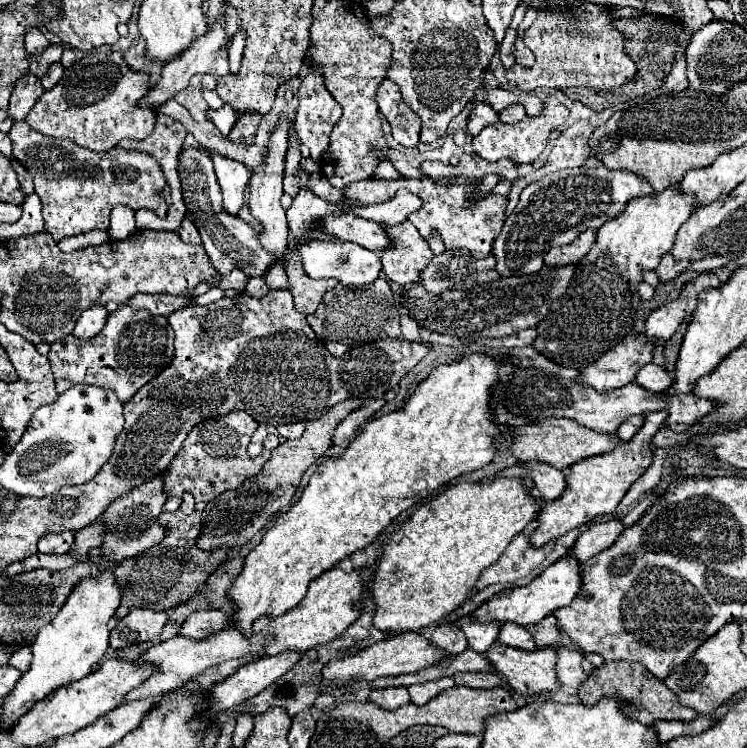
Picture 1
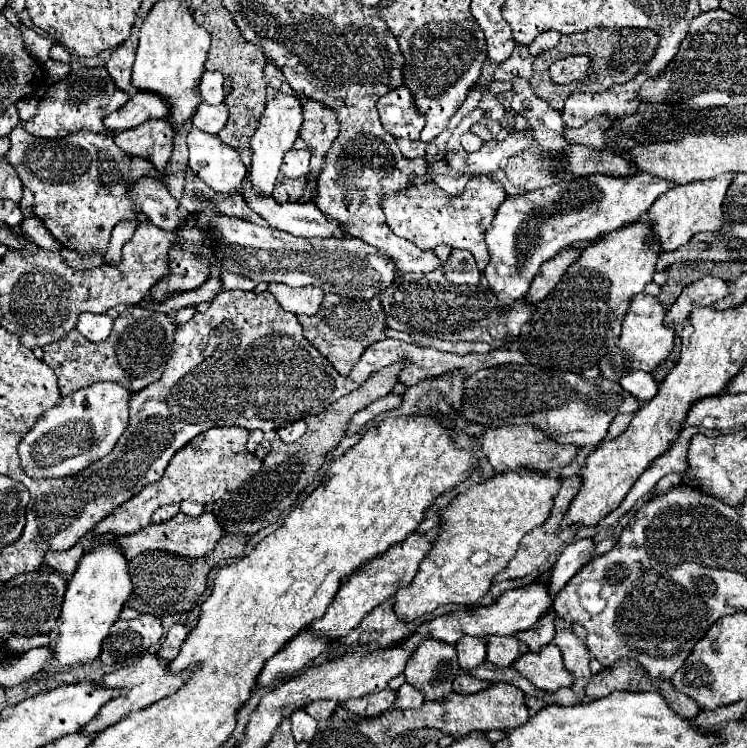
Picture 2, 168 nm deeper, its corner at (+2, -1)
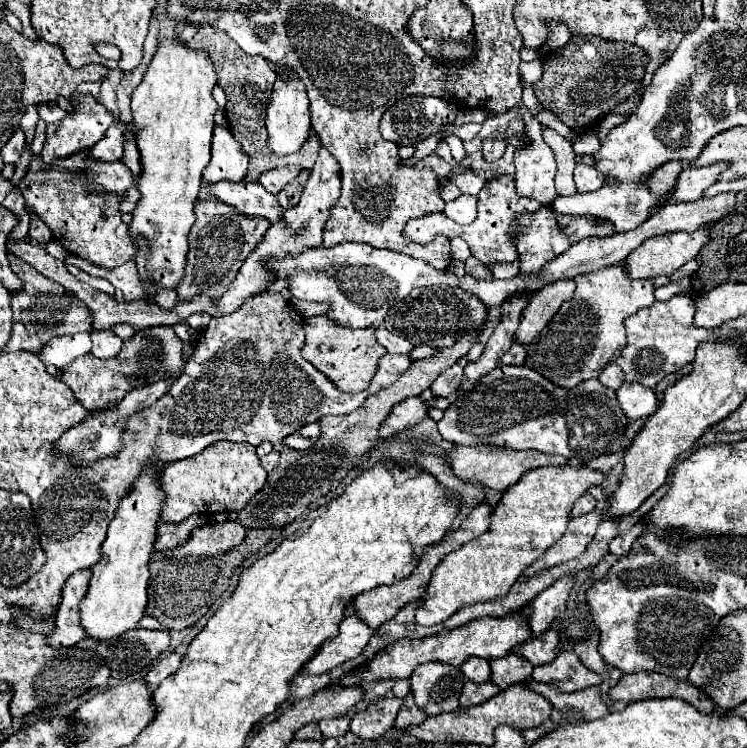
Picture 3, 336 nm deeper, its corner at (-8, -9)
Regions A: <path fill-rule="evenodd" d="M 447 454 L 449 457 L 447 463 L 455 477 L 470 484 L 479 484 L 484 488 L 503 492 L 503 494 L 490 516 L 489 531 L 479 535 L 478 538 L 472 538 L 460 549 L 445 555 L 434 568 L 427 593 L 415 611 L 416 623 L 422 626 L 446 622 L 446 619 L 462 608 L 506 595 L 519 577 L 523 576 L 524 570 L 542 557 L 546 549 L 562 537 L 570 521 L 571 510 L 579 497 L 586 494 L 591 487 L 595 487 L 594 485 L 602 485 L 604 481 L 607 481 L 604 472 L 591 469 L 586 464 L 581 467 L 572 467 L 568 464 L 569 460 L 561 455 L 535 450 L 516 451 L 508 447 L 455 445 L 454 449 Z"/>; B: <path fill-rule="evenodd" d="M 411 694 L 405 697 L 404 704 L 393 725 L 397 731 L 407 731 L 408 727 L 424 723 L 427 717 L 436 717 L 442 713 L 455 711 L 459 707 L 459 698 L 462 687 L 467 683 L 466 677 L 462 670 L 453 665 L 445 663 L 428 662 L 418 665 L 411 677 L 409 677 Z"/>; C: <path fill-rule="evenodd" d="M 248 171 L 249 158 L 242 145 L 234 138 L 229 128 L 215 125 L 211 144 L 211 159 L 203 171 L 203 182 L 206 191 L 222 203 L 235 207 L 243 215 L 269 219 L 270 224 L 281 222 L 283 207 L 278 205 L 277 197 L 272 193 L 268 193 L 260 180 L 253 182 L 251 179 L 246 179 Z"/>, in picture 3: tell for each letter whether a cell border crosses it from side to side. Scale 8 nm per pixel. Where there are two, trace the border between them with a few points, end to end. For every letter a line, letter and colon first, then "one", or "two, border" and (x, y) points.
A: two, border (567, 464), (532, 468), (503, 492)
B: two, border (411, 694), (415, 704), (427, 716)
C: two, border (245, 179), (240, 181), (223, 179), (204, 184)

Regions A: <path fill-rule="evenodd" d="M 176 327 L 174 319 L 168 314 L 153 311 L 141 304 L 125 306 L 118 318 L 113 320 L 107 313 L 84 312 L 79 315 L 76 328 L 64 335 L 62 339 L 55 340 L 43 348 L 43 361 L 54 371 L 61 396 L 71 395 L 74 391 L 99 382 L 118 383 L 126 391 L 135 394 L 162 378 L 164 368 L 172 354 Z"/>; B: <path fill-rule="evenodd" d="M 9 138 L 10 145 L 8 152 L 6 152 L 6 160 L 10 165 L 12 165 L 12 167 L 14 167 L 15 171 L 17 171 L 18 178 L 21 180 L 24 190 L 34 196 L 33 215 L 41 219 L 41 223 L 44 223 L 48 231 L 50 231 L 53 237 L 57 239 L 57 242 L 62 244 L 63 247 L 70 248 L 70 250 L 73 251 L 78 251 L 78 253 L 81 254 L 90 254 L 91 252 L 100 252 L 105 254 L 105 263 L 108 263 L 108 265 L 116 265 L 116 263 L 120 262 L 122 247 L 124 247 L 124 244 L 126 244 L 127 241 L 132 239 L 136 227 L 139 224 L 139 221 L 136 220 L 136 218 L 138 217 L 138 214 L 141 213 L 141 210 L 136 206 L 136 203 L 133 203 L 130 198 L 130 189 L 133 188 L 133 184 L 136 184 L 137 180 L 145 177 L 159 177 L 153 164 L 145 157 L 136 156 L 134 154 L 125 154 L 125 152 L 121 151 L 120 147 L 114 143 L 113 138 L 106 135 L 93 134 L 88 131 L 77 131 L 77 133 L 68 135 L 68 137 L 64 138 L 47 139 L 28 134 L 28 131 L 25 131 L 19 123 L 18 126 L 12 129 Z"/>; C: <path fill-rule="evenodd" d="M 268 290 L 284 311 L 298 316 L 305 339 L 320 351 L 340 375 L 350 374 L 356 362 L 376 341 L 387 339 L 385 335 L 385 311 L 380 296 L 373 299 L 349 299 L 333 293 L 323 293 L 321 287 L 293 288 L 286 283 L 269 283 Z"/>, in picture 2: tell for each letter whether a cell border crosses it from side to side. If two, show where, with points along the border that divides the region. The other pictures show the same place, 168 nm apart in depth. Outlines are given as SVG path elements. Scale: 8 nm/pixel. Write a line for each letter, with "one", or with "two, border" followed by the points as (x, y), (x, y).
A: two, border (113, 320), (110, 332), (99, 342), (91, 342), (74, 328)
B: two, border (135, 219), (122, 219), (110, 231), (105, 253)
C: two, border (324, 294), (318, 309), (313, 314), (297, 315)

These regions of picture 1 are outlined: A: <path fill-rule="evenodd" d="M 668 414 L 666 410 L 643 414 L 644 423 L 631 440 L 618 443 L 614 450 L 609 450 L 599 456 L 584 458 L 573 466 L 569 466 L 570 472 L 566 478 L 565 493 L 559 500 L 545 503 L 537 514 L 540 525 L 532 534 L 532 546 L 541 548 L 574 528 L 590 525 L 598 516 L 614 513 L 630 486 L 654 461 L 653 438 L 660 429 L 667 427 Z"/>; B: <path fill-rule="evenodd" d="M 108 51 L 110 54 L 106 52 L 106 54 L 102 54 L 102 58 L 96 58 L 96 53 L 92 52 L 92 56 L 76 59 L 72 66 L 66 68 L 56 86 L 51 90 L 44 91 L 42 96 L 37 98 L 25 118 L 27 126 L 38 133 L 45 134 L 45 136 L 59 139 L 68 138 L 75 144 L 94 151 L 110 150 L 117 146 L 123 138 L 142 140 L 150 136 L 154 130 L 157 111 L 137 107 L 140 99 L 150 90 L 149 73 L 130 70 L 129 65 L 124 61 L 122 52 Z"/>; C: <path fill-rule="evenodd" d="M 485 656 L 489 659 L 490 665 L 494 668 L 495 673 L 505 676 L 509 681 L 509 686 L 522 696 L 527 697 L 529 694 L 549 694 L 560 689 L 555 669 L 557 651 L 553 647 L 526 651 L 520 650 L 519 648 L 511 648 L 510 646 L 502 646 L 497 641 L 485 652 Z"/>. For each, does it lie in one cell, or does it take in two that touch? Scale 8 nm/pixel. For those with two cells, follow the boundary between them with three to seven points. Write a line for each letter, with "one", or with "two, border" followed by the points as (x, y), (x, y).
A: one
B: one
C: one

